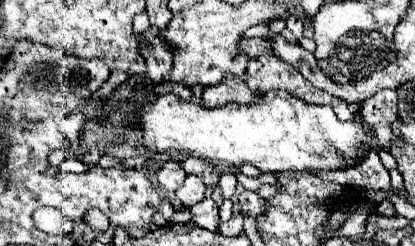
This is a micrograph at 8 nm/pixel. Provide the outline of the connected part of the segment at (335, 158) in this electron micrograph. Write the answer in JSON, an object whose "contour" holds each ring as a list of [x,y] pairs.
{"contour":[[[268,90],[264,96],[258,96],[254,104],[226,104],[222,108],[204,108],[196,102],[184,102],[174,94],[162,94],[158,102],[144,106],[148,112],[142,116],[142,130],[144,130],[144,146],[152,152],[184,152],[184,154],[198,154],[198,158],[226,164],[226,166],[240,166],[244,162],[256,166],[260,172],[282,172],[282,170],[344,170],[364,162],[366,152],[370,150],[390,150],[390,144],[384,146],[376,142],[372,128],[364,122],[360,112],[354,114],[352,120],[340,122],[332,110],[332,106],[312,106],[284,90]]]}

